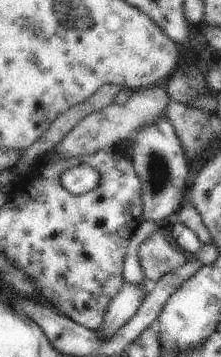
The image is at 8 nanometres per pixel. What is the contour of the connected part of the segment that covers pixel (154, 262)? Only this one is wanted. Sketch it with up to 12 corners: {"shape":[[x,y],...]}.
{"shape":[[154,230],[137,254],[146,281],[155,285],[187,260]]}

